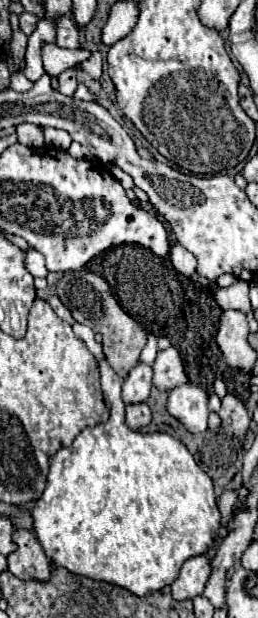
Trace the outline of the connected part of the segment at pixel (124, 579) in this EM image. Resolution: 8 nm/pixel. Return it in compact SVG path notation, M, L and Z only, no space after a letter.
M73 323L73 331L99 361L101 389L105 402L111 406L110 417L103 425L83 429L71 447L59 449L51 459L47 489L31 509L35 535L55 565L77 575L115 583L143 597L147 593L159 591L165 585L171 585L187 559L207 553L217 539L223 539L231 531L231 527L221 525L221 513L211 477L195 463L193 455L179 439L167 433L139 433L127 429L123 423L123 379L105 361L101 343L95 341L93 329Z

